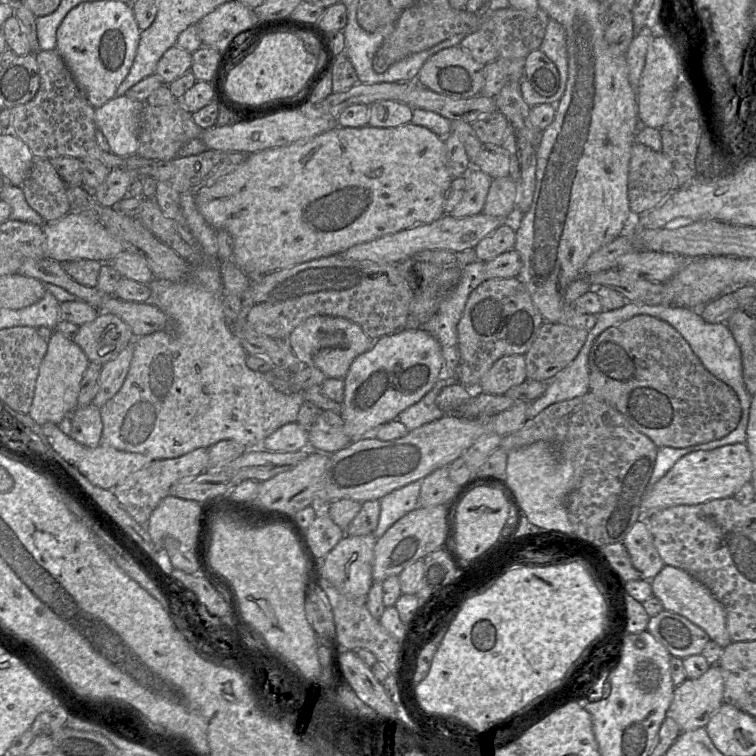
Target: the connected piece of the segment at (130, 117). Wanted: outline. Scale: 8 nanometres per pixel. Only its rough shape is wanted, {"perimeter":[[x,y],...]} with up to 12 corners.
{"perimeter":[[114,97],[94,111],[112,153],[137,154],[145,102]]}

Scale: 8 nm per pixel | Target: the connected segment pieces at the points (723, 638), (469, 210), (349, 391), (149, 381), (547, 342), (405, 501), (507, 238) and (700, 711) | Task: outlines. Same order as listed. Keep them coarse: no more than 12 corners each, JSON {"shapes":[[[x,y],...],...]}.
{"shapes":[[[664,565],[650,582],[665,610],[723,648],[723,605],[699,580]],[[473,167],[451,215],[482,213],[493,178]],[[423,329],[375,340],[344,378],[351,441],[420,401],[440,378]],[[181,195],[205,262],[150,301],[99,445],[177,458],[248,448],[303,392],[246,365],[223,311],[217,231]],[[545,321],[525,354],[548,382],[577,357],[585,329]],[[422,480],[380,499],[379,539],[419,506]],[[507,222],[476,246],[488,262],[514,248],[515,224]],[[718,664],[675,686],[667,710],[682,732],[705,727],[722,705]]]}

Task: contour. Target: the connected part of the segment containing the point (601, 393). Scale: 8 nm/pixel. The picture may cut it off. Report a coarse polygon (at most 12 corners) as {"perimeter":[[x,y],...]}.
{"perimeter":[[674,327],[594,341],[589,392],[658,448],[735,430],[735,391]]}

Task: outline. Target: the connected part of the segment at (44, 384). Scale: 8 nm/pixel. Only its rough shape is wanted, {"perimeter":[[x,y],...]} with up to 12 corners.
{"perimeter":[[53,331],[28,413],[59,424],[76,409],[89,363]]}

